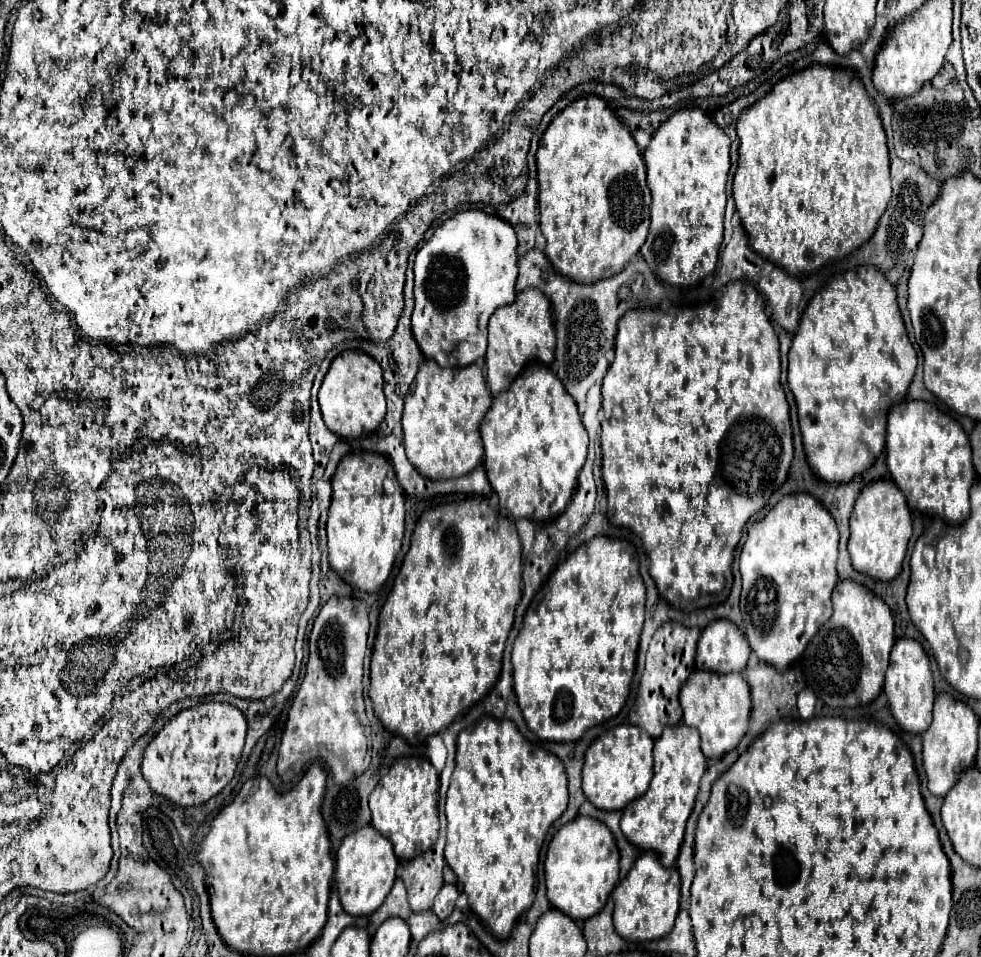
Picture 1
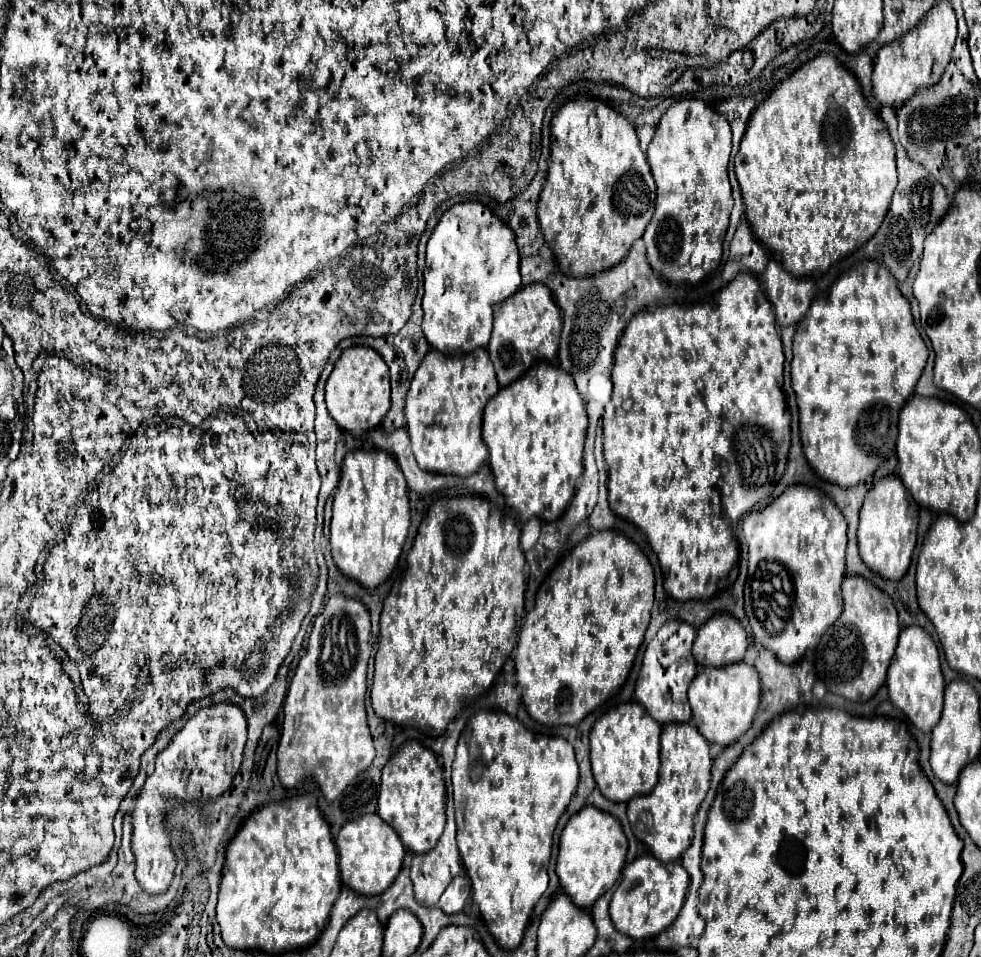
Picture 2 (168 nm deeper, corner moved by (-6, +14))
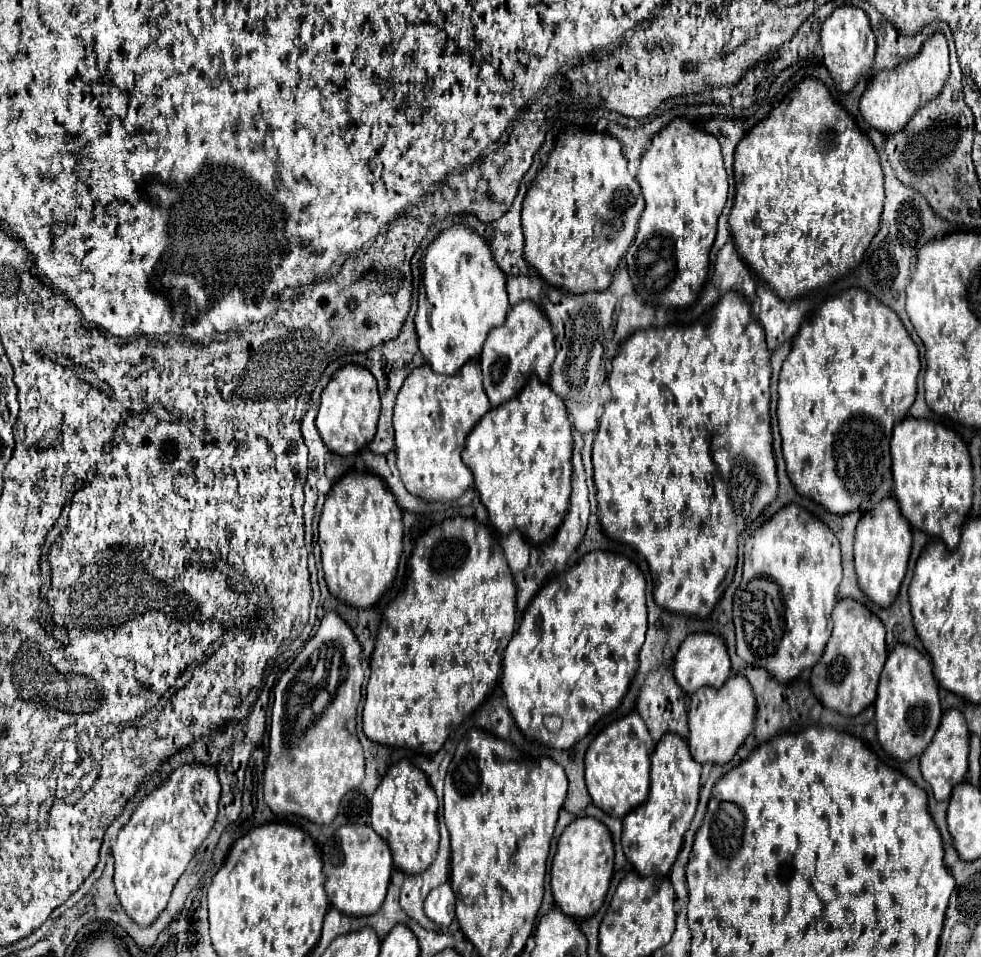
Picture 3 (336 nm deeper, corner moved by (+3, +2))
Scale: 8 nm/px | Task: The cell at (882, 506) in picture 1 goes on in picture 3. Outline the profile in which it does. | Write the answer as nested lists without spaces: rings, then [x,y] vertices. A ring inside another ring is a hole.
[[[891,496],[883,498],[879,504],[875,504],[861,516],[855,534],[855,570],[859,588],[877,606],[889,608],[895,602],[899,586],[905,578],[909,552],[911,552],[911,526],[907,526],[907,520],[903,518],[903,514],[899,514],[895,498]]]

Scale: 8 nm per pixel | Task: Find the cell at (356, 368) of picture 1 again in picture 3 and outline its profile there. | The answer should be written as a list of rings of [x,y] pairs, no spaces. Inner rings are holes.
[[[355,364],[339,368],[321,394],[321,404],[317,414],[317,430],[325,446],[339,456],[349,456],[363,450],[377,432],[379,408],[381,404],[373,374],[367,368]]]

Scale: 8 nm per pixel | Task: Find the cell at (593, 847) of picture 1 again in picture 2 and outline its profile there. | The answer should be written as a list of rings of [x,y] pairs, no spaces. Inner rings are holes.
[[[584,806],[576,812],[560,836],[556,874],[560,878],[562,890],[572,898],[572,902],[580,908],[590,908],[606,890],[610,890],[622,874],[624,858],[626,858],[626,838],[620,822],[612,818],[612,814],[596,808]]]

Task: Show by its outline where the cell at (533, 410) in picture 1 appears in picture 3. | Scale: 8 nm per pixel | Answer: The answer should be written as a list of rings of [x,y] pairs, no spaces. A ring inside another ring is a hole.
[[[537,378],[511,402],[491,408],[469,432],[463,462],[471,468],[479,498],[501,536],[519,530],[531,544],[541,544],[561,526],[571,496],[571,432],[563,400]]]

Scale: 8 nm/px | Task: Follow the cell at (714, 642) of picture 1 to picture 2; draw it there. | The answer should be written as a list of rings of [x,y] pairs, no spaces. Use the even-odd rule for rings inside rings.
[[[726,612],[714,614],[696,634],[692,654],[702,666],[724,666],[744,660],[748,634],[744,626]]]

